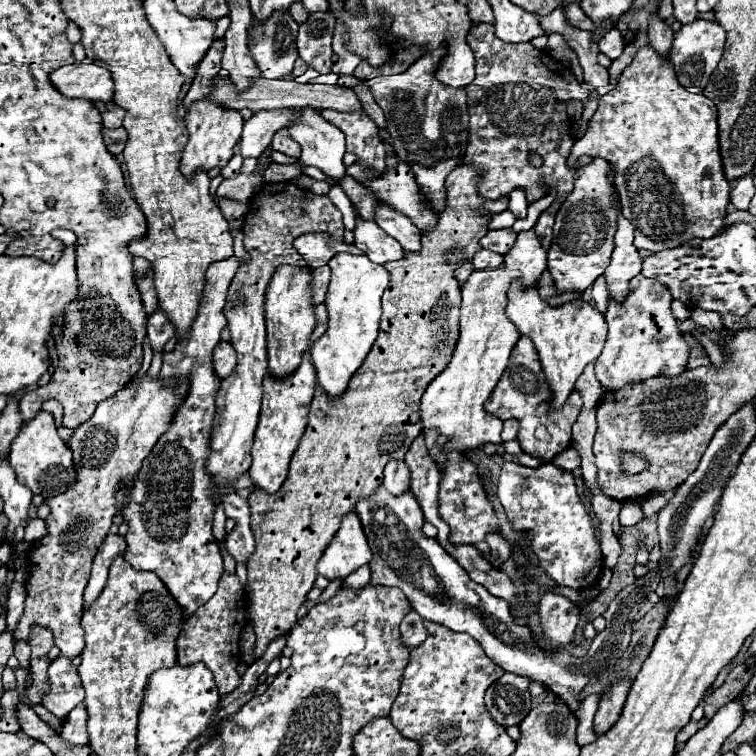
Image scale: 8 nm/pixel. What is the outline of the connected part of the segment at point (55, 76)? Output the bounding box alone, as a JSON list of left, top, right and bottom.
[51,63,113,103]

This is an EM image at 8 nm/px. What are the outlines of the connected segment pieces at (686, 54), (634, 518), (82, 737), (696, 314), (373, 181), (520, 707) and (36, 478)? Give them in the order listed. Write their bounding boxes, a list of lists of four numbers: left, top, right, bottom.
[[669,19,725,89],[619,503,643,525],[59,703,87,745],[691,309,723,329],[347,161,437,233],[485,673,531,727],[9,411,77,499]]

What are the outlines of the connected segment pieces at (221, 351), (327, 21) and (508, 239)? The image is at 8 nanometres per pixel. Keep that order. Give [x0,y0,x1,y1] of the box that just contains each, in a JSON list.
[[213,341,237,379],[297,11,335,73],[479,229,517,255]]

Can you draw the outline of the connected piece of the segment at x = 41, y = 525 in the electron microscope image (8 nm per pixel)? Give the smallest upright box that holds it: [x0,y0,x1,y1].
[24,517,47,543]

